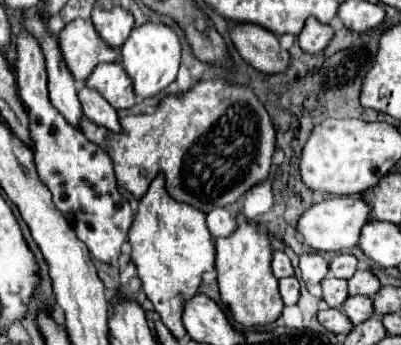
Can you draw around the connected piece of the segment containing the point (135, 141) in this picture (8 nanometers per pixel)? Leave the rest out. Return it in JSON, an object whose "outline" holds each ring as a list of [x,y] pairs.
{"outline":[[[198,80],[184,94],[168,94],[154,114],[132,114],[120,118],[120,134],[96,126],[88,118],[80,118],[82,134],[98,144],[114,162],[118,190],[130,198],[142,198],[150,186],[150,180],[162,170],[166,176],[166,190],[178,202],[186,202],[202,212],[210,212],[224,190],[224,206],[236,202],[254,184],[262,182],[270,174],[270,160],[276,148],[276,132],[264,104],[256,98],[252,88],[242,84],[230,84],[226,80]]]}

